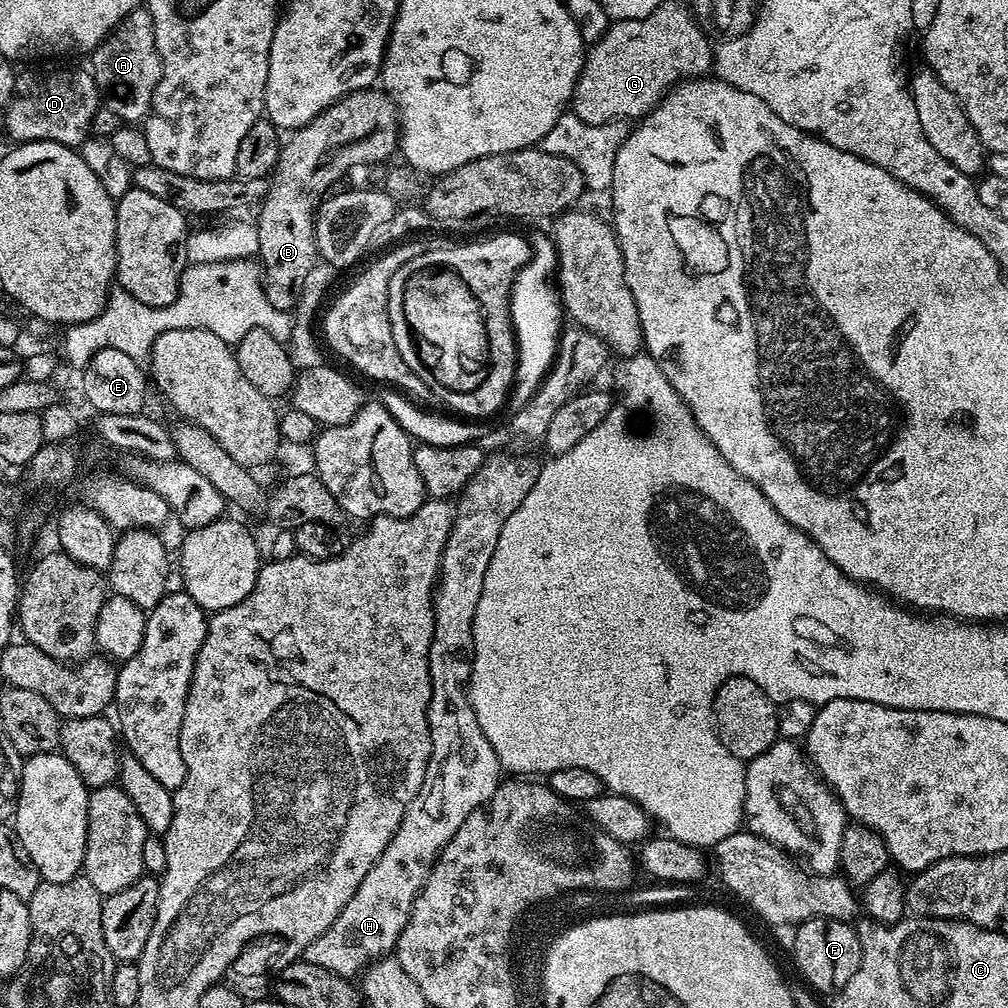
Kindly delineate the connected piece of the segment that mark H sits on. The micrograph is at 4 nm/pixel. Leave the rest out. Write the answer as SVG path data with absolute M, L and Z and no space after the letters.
M496 452L492 456L491 453L478 470L478 474L474 474L472 481L464 487L458 500L460 505L458 503L455 505L450 538L442 554L440 575L432 598L434 638L430 642L428 655L432 683L428 707L432 753L430 762L426 766L426 778L422 782L420 793L410 802L394 838L390 838L386 850L382 850L370 874L362 878L362 886L358 886L354 898L346 902L342 914L338 914L334 923L303 950L303 959L314 966L322 966L322 970L356 978L369 965L381 957L387 957L395 949L398 938L412 913L412 903L418 898L440 852L450 842L450 838L454 838L454 834L462 826L462 822L466 822L468 815L487 805L496 787L502 783L502 769L494 754L494 748L490 746L490 742L486 742L482 726L476 724L476 712L468 700L468 679L472 676L474 658L474 610L478 610L478 598L482 598L482 582L486 578L486 566L490 566L490 558L494 558L494 546L498 546L498 534L502 534L506 518L510 518L510 514L518 510L522 498L530 494L540 469L541 465L535 464L528 456L511 456L508 452Z

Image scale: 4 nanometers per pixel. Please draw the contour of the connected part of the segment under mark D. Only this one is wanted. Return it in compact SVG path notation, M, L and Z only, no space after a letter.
M60 68L45 76L28 76L19 81L16 94L8 106L8 132L13 141L49 140L76 148L87 140L93 131L92 119L102 108L100 88L91 71L80 68Z

